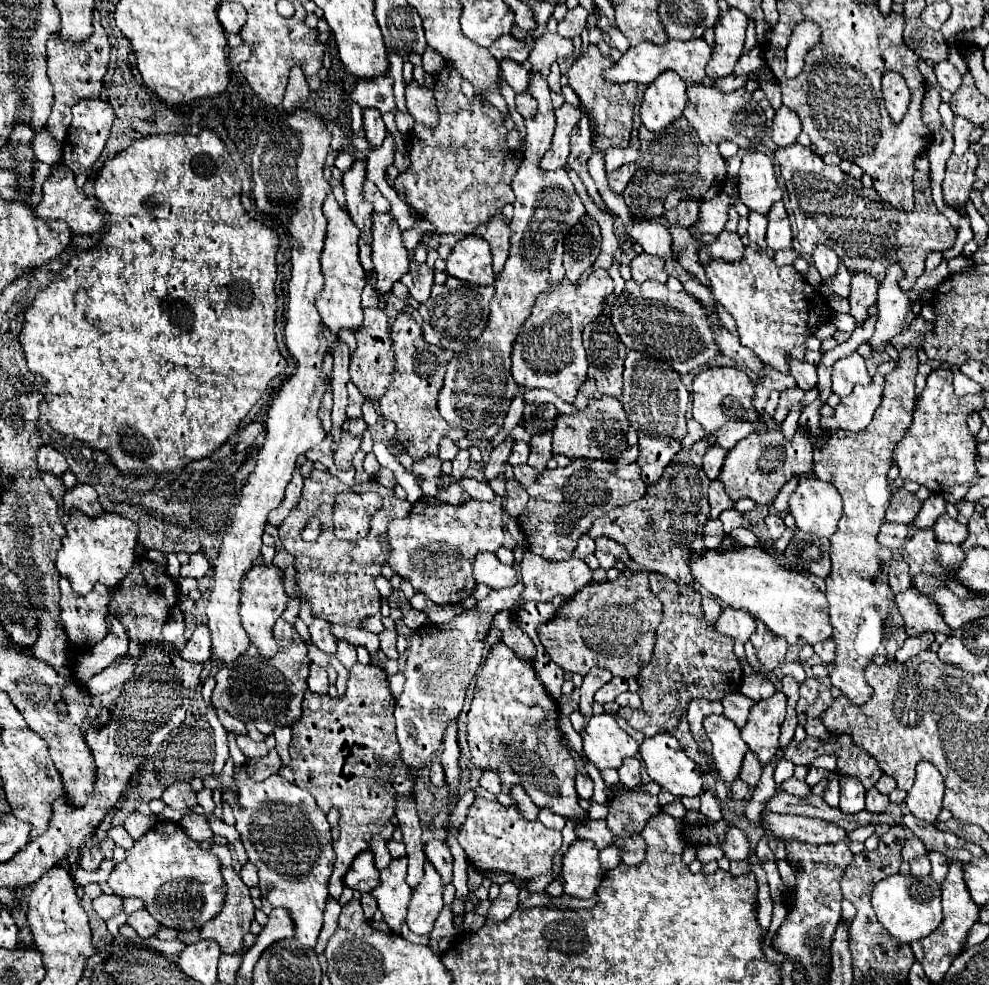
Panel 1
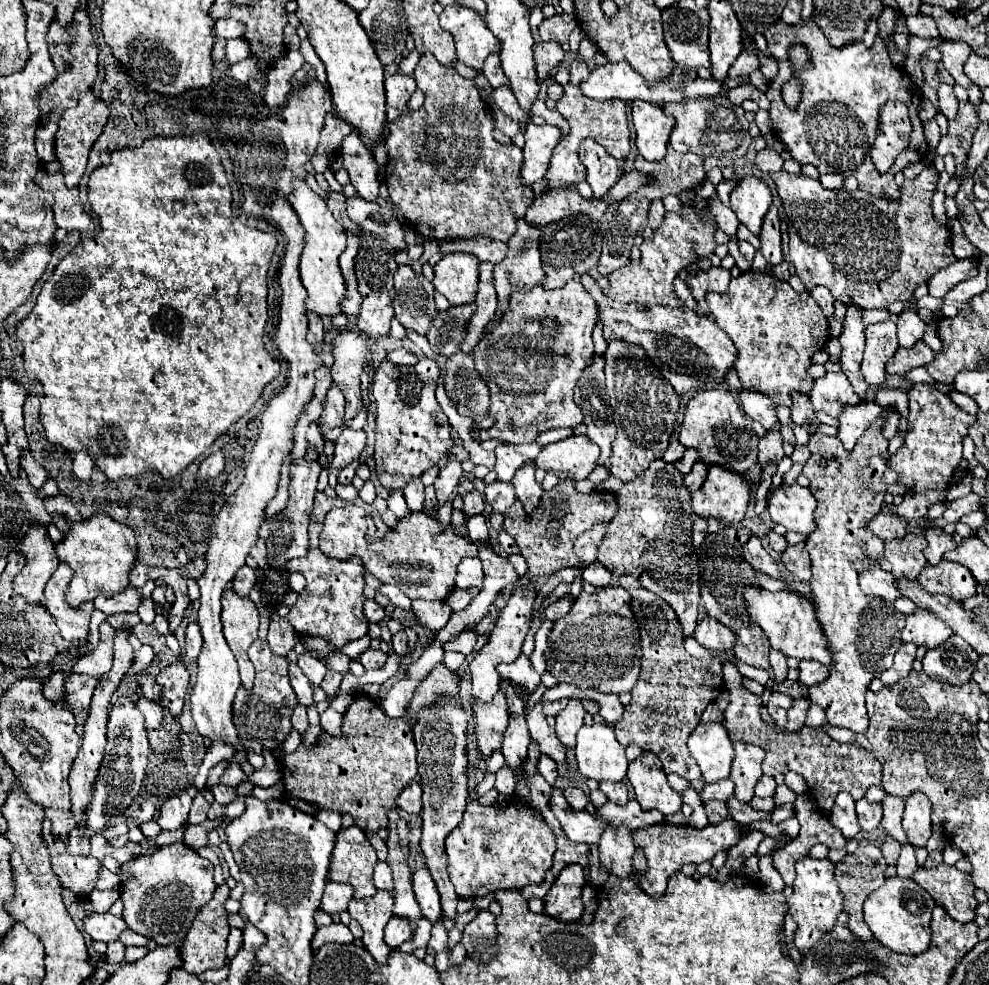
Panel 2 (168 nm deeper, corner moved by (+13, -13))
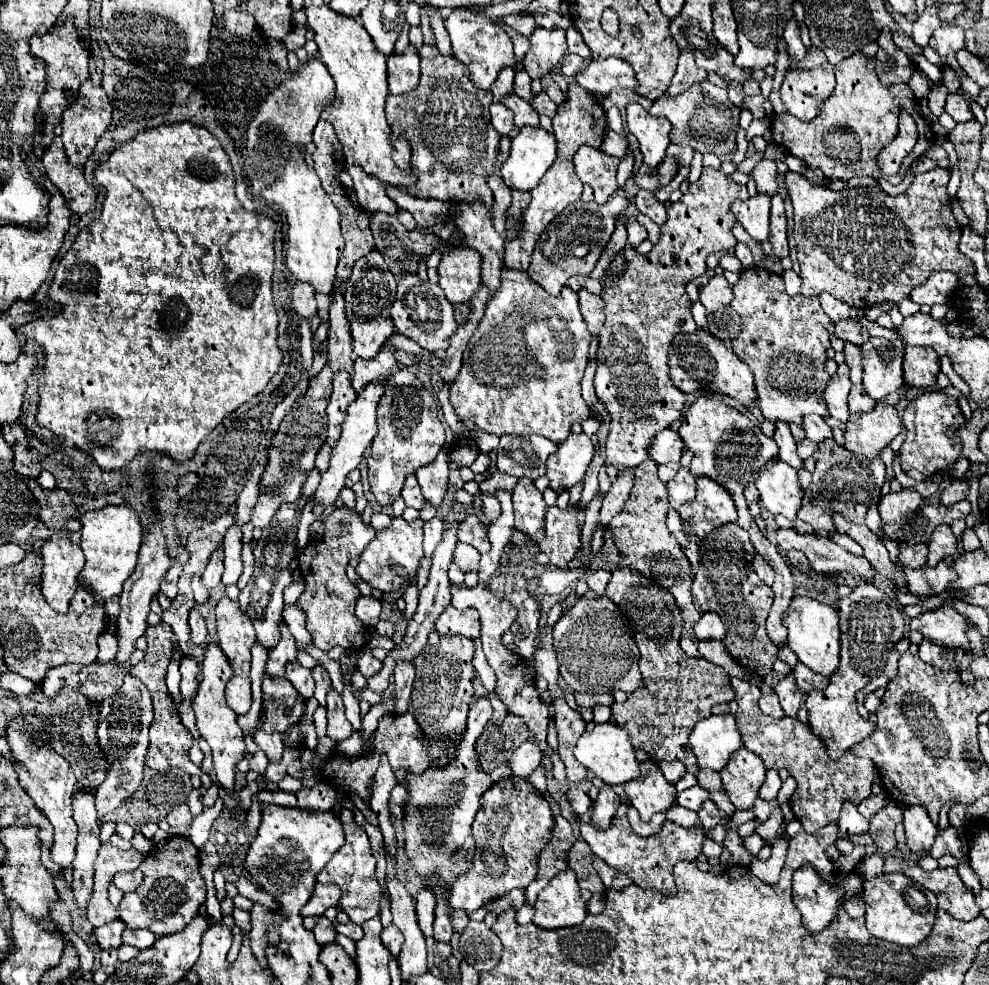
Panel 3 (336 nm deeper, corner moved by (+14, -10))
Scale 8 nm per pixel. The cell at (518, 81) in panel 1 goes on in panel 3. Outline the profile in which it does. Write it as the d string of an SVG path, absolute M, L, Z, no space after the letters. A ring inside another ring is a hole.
M512 94L512 96L506 96L502 102L506 104L506 108L510 108L514 112L516 128L522 128L522 126L538 128L538 114L526 100L520 100L516 94Z

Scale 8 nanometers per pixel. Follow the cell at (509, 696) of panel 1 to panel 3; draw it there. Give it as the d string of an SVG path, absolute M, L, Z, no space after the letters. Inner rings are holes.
M626 816L614 818L612 828L604 832L596 832L592 824L580 824L580 832L588 842L590 850L596 856L600 856L608 866L628 874L636 886L656 890L660 894L674 894L674 876L672 876L674 864L680 860L694 862L702 854L702 842L706 838L704 830L700 828L682 828L672 822L664 822L662 830L656 836L642 838L632 830Z

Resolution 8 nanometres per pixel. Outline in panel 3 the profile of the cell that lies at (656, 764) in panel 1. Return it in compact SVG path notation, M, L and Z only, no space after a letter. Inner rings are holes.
M652 760L640 764L640 780L624 784L624 792L644 822L656 812L666 812L676 800L674 784L664 778L662 770Z

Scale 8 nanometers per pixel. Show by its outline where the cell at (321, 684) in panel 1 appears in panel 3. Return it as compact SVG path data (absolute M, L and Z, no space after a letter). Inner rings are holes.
M290 662L290 664L286 666L286 678L292 682L292 686L298 690L298 694L300 694L302 698L314 696L312 670L300 666L298 662Z

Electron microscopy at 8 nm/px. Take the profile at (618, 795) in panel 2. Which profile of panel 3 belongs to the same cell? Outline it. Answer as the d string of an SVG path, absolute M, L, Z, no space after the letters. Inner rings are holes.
M606 786L604 790L600 790L598 798L594 800L594 810L592 810L590 824L596 830L608 830L612 826L612 818L616 814L618 806L620 806L618 794L610 786Z

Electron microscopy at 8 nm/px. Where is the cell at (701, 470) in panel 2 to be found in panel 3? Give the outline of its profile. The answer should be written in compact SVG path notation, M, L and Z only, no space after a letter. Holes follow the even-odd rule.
M684 448L682 460L680 460L680 470L678 474L666 484L668 486L668 504L672 508L678 508L682 504L688 504L694 500L694 488L696 488L696 478L688 472L692 460L692 452Z

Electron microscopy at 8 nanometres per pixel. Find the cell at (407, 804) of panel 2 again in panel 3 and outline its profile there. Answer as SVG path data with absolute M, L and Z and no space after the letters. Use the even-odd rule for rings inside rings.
M402 784L394 786L392 796L390 796L390 800L388 800L388 808L390 808L392 818L402 820L402 816L404 816L404 804L406 804L406 798L408 798L408 790L406 790Z

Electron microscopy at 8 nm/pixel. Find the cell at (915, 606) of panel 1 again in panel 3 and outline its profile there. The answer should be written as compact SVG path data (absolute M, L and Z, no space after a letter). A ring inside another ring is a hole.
M944 604L938 610L924 612L922 616L910 622L912 630L922 632L924 636L948 644L952 648L962 648L964 652L972 650L972 644L966 636L966 626L972 624L968 616L960 614L952 604Z

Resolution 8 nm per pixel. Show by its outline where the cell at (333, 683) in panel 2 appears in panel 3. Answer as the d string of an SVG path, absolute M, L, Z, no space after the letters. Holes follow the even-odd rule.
M332 688L328 692L328 700L326 700L326 710L328 710L328 738L336 744L340 744L342 740L352 736L352 724L346 720L344 716L344 704L340 694Z

